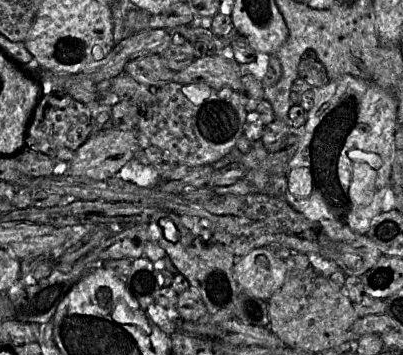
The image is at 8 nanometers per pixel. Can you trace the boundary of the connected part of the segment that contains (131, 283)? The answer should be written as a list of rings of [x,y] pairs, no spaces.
[[[145,256],[132,260],[124,283],[130,294],[144,309],[153,303],[154,295],[160,288],[153,263]]]

